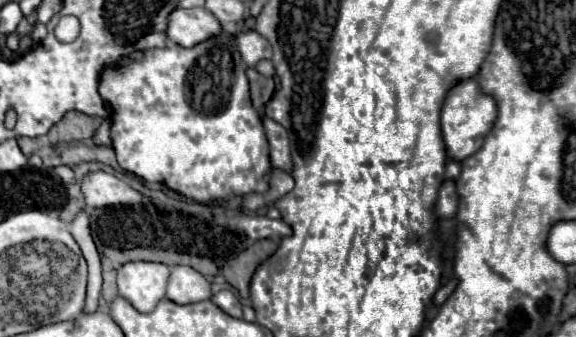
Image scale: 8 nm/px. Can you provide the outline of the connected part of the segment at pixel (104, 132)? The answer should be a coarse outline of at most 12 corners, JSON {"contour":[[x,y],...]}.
{"contour":[[110,121],[94,135],[94,145],[110,145]]}

